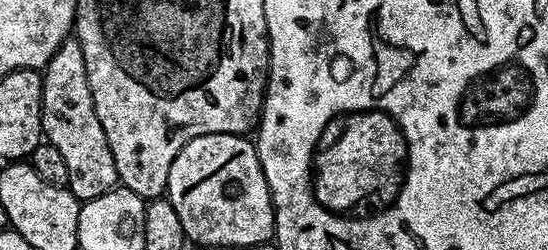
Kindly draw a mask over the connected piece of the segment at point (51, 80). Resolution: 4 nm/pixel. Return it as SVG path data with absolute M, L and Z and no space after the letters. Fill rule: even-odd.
M71 36L48 60L42 76L42 132L51 142L68 168L68 189L83 203L103 196L116 186L118 173L108 148L108 136L100 128L100 116L92 104L92 88L88 88L88 68L84 68L84 52L77 37Z

